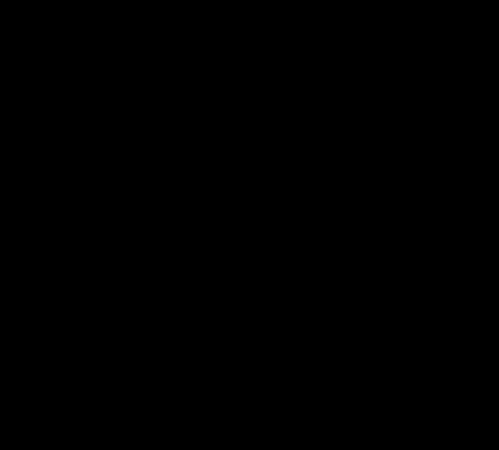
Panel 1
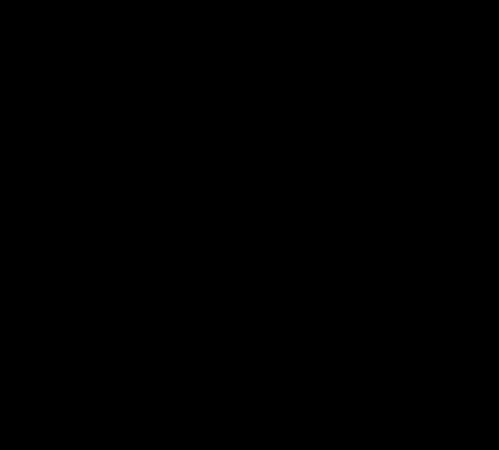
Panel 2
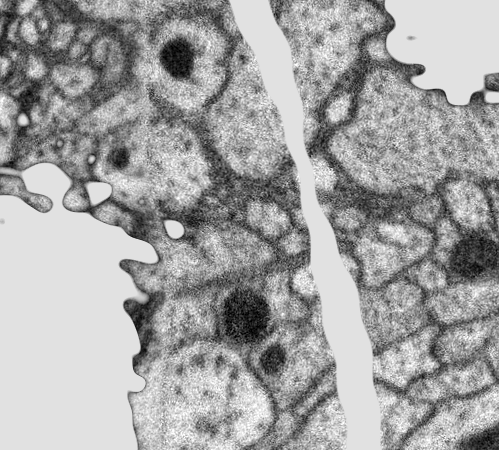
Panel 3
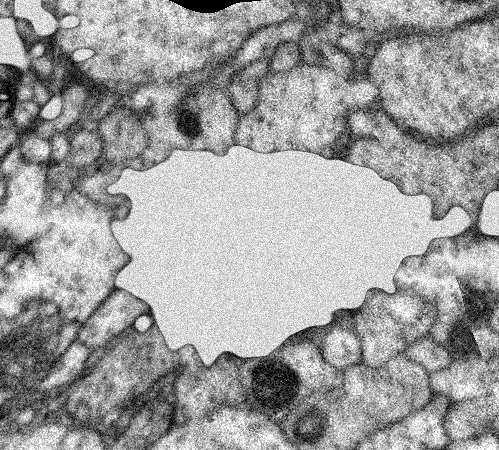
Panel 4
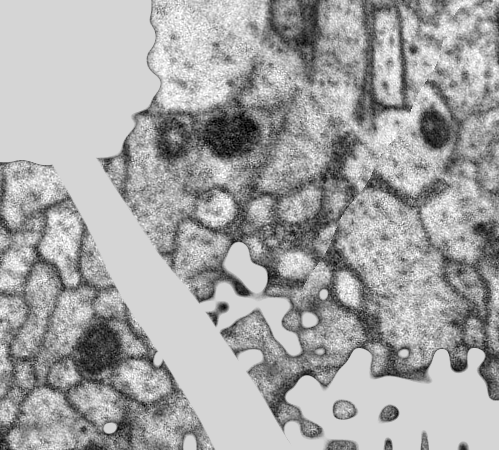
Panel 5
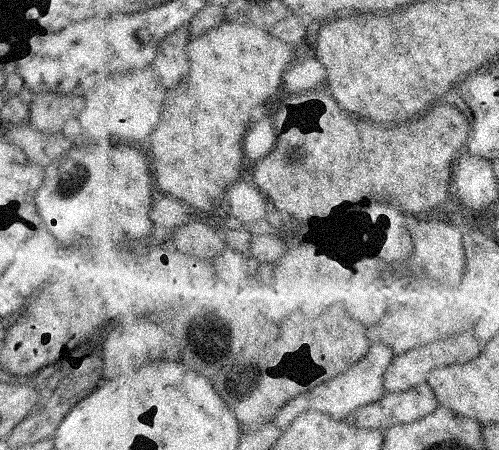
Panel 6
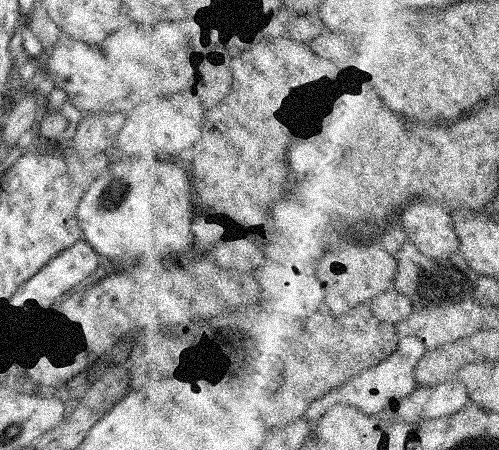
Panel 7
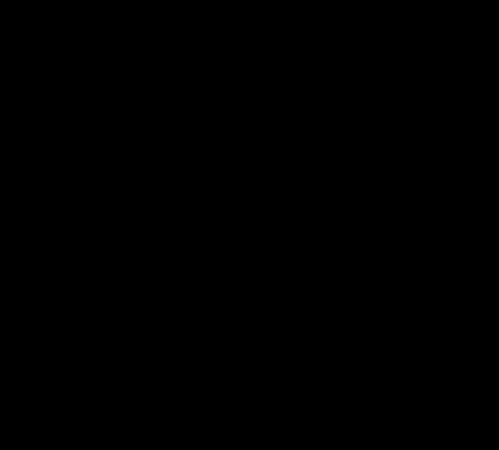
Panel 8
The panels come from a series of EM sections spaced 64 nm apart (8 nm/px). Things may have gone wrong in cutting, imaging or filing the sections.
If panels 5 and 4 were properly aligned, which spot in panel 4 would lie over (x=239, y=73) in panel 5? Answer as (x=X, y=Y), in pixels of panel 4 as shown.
(x=222, y=421)

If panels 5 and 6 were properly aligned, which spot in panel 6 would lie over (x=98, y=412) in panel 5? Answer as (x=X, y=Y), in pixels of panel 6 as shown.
(x=445, y=246)

